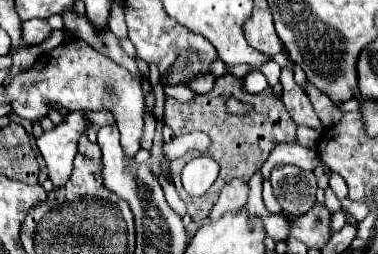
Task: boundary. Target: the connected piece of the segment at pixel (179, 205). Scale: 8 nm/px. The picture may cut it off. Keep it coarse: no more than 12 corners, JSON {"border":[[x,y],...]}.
{"border":[[162,182],[168,206],[180,216],[186,206],[176,194],[174,184]]}

